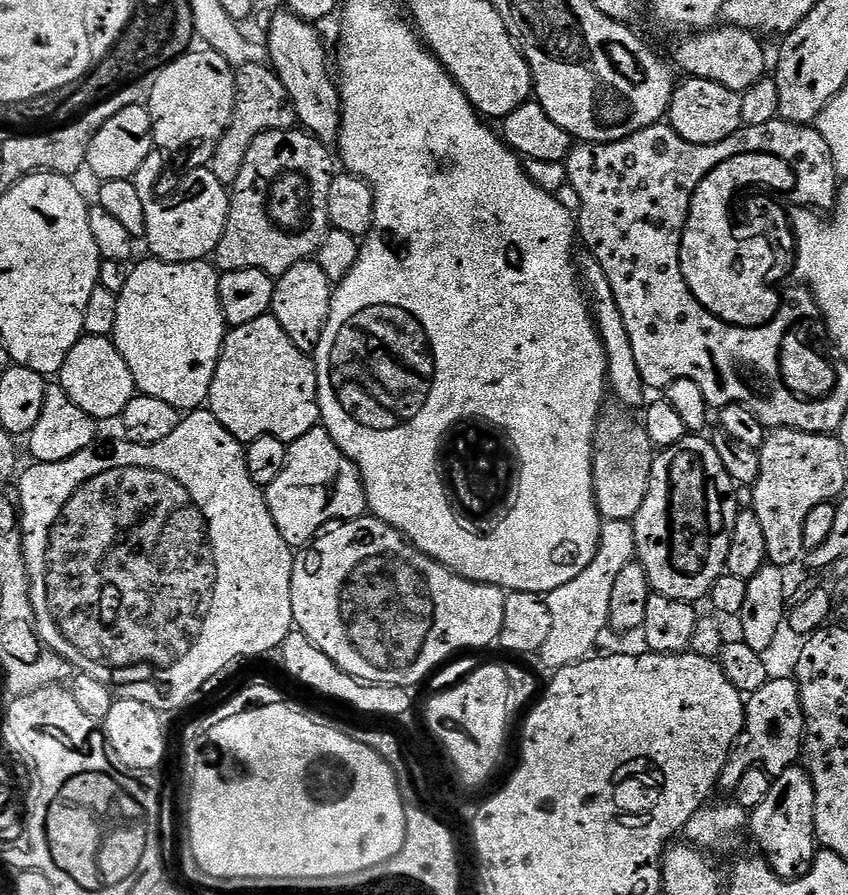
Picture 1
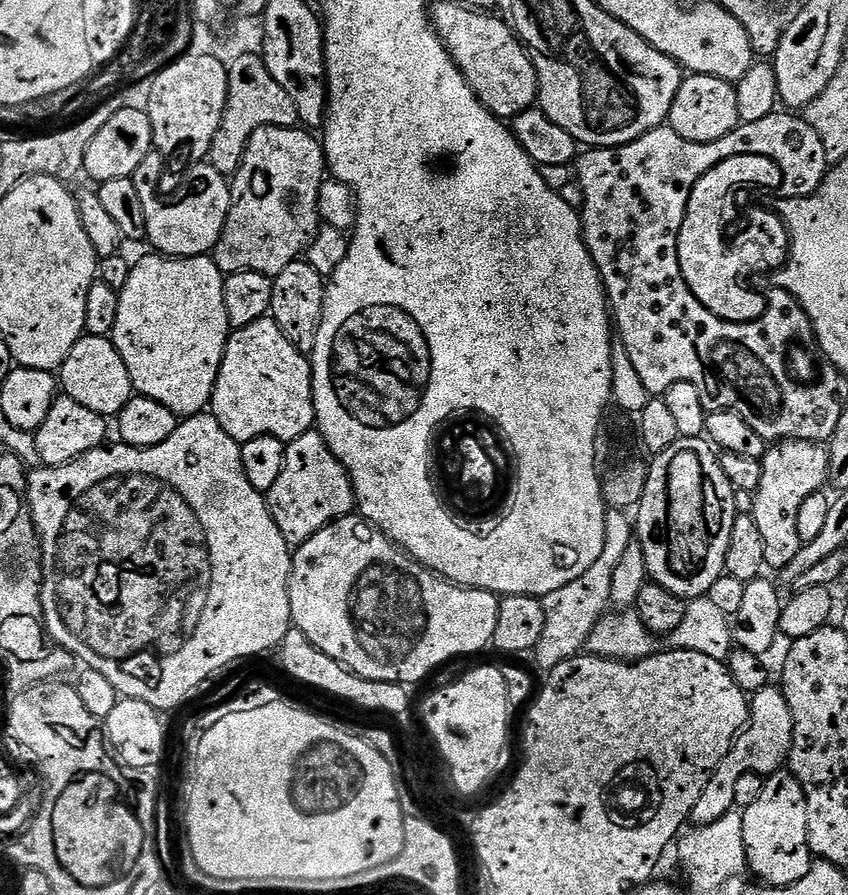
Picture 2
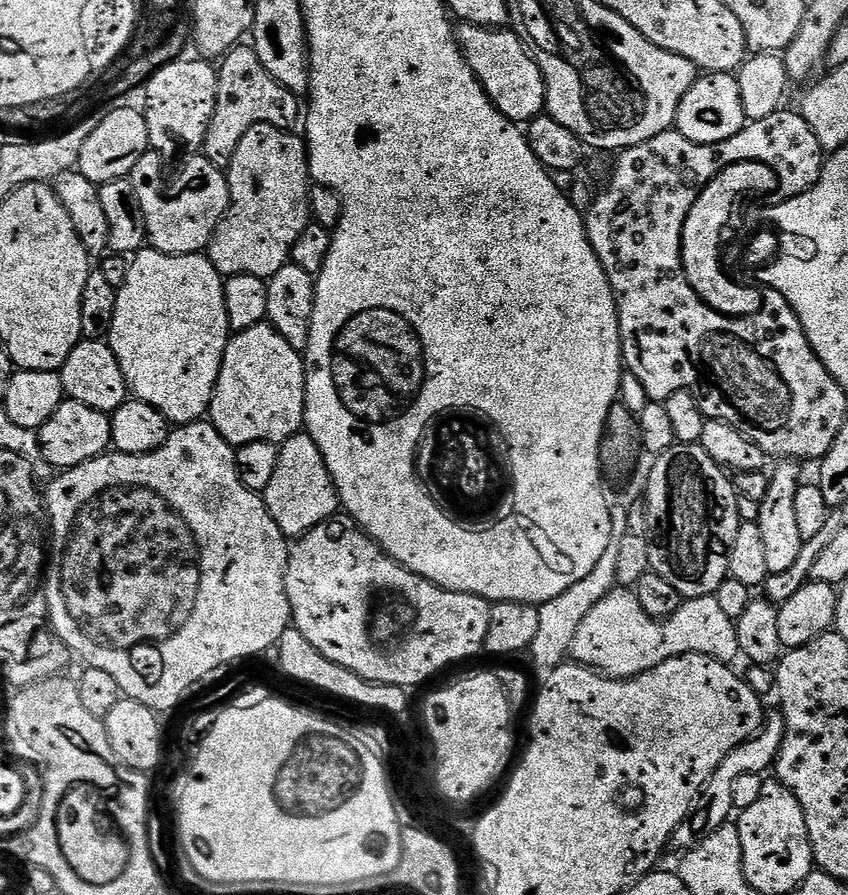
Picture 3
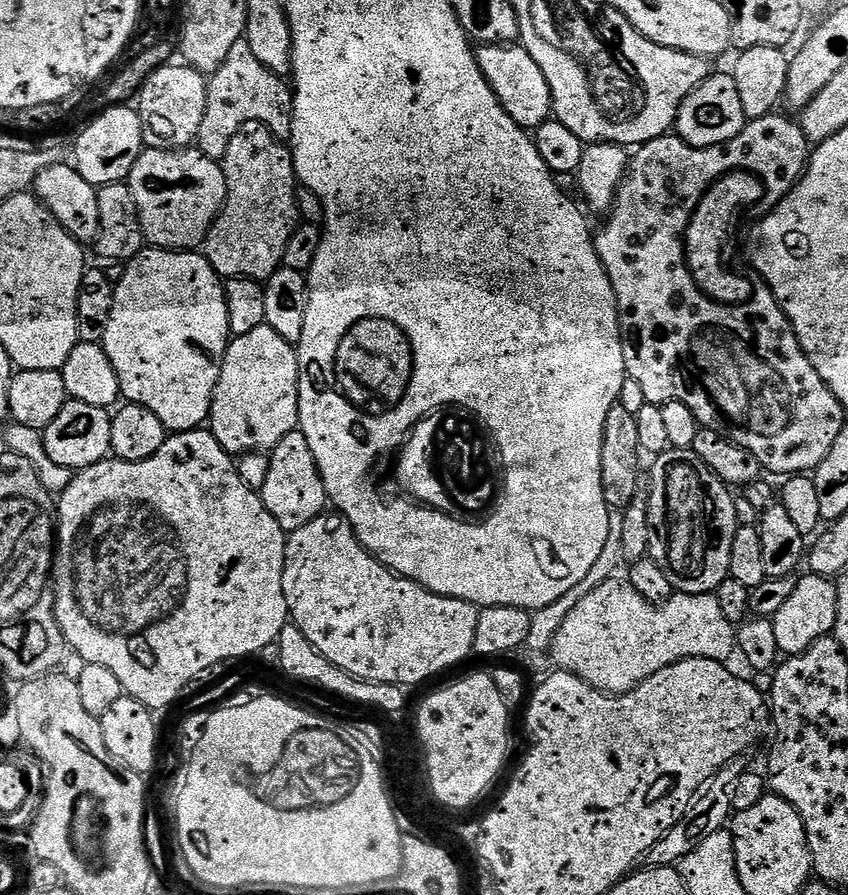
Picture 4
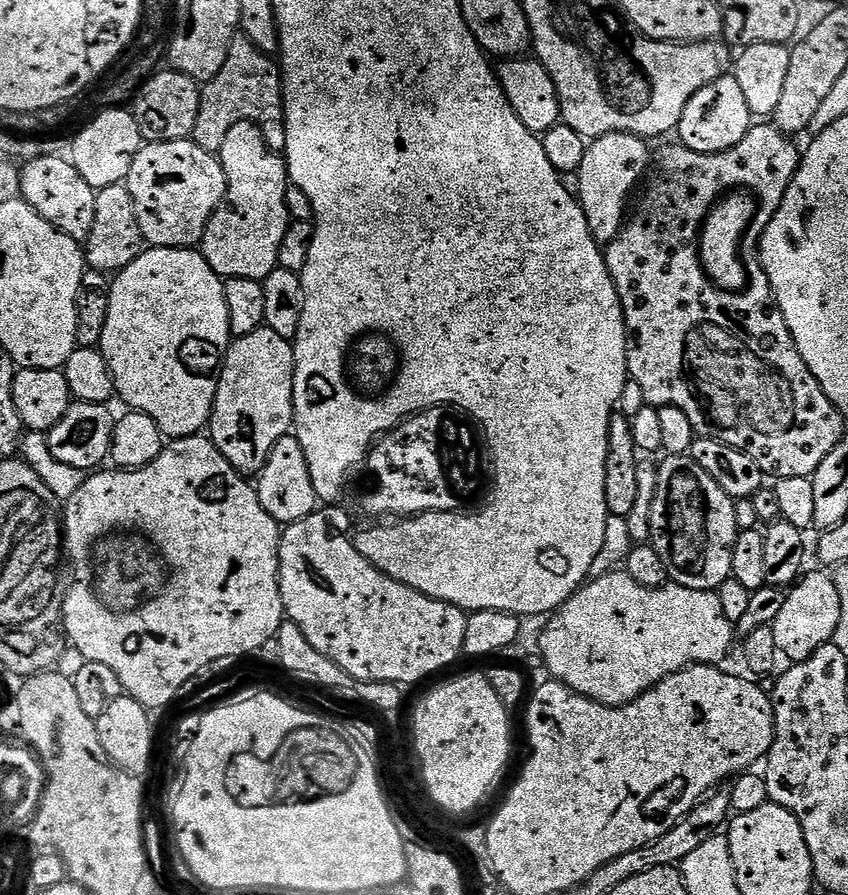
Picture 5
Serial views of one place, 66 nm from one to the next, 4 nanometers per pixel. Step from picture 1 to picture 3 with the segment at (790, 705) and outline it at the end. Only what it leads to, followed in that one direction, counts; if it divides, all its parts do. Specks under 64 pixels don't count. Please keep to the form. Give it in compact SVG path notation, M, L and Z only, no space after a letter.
M772 710L765 715L764 722L760 726L760 731L756 735L750 737L745 744L740 744L730 754L726 754L726 758L714 770L714 774L704 784L704 789L700 791L696 798L694 810L684 821L674 830L670 844L674 849L687 850L698 846L698 842L702 842L710 834L714 834L714 830L718 830L723 824L729 823L730 814L733 815L734 809L734 782L738 782L738 778L742 778L742 774L747 772L767 773L776 763L776 755L780 752L780 747L784 741L784 717L779 711Z

